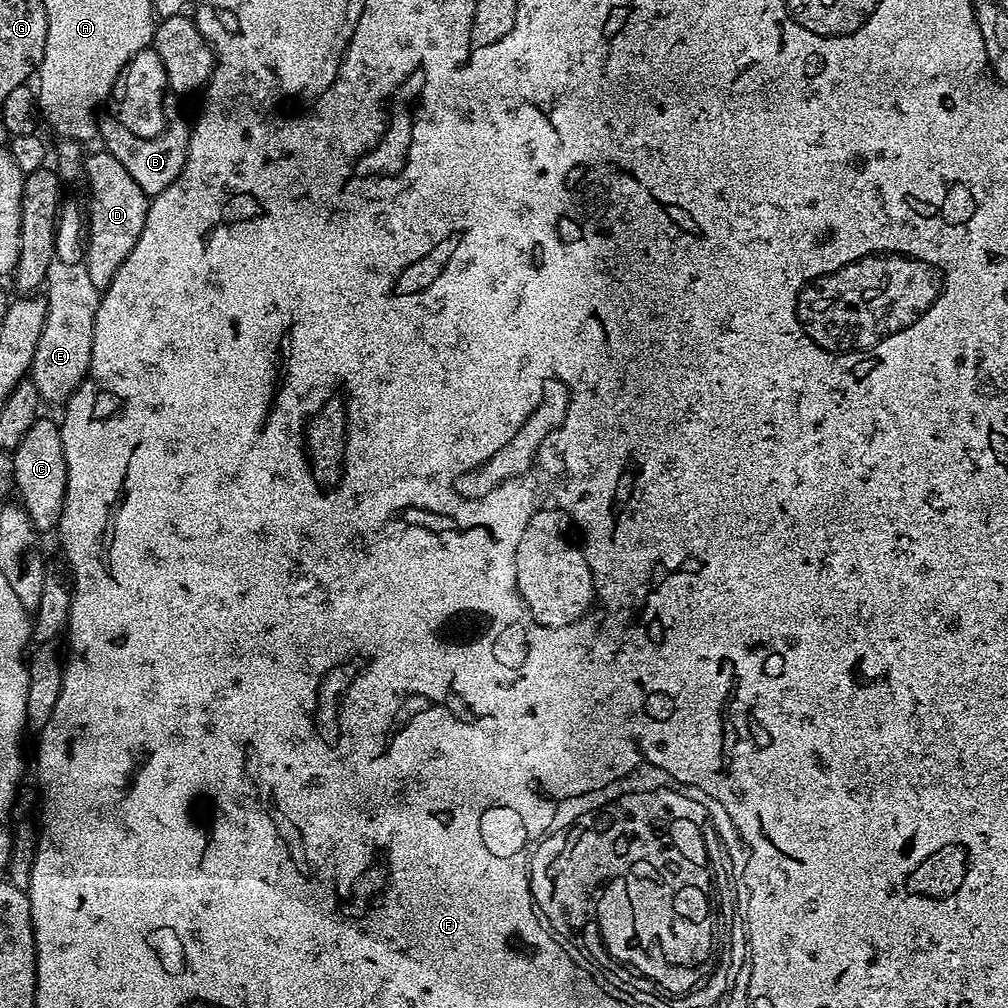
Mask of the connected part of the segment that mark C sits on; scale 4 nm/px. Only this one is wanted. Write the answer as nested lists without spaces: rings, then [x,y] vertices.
[[[36,419],[34,426],[26,430],[26,438],[22,438],[22,442],[11,453],[16,479],[15,491],[30,522],[34,522],[37,532],[41,534],[47,534],[51,528],[53,531],[59,525],[66,494],[66,454],[62,450],[60,426],[55,419],[44,419]]]

